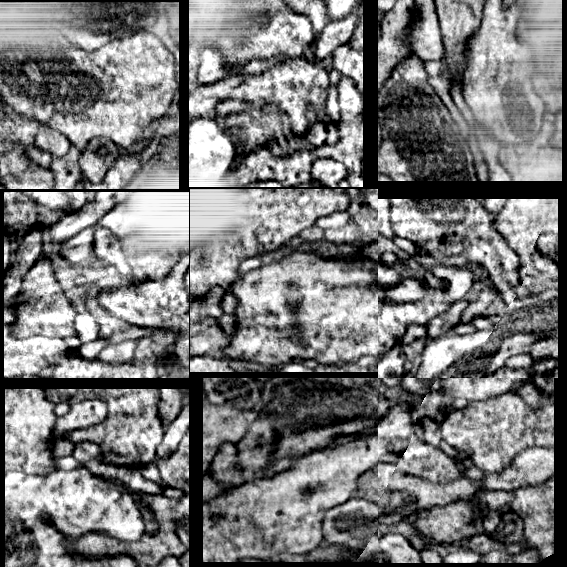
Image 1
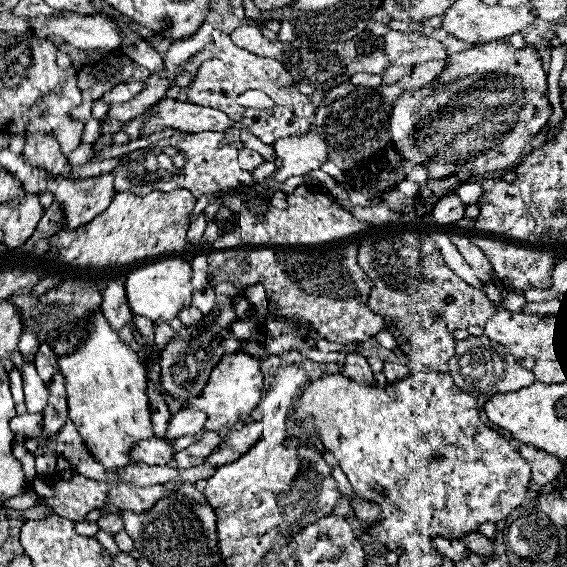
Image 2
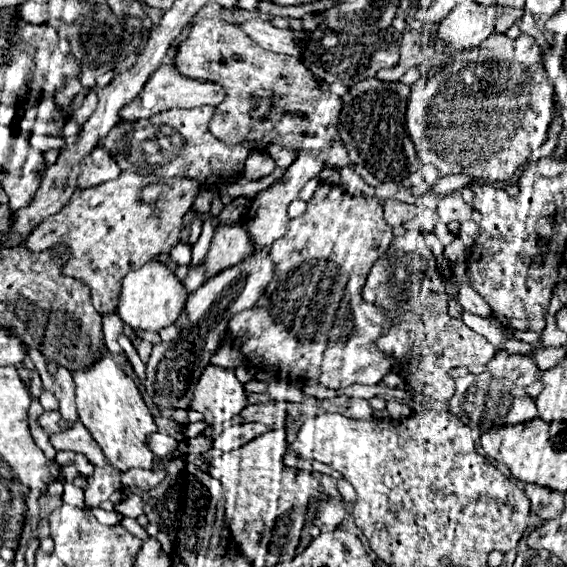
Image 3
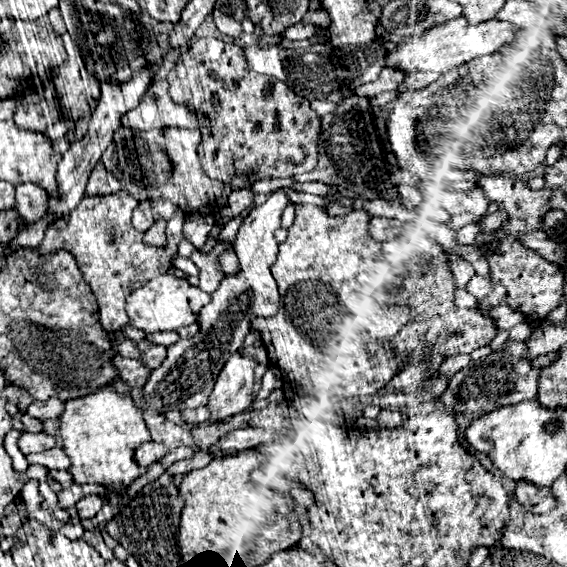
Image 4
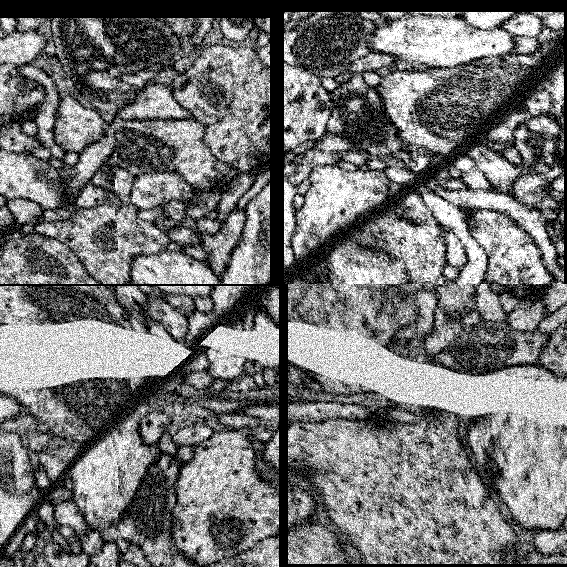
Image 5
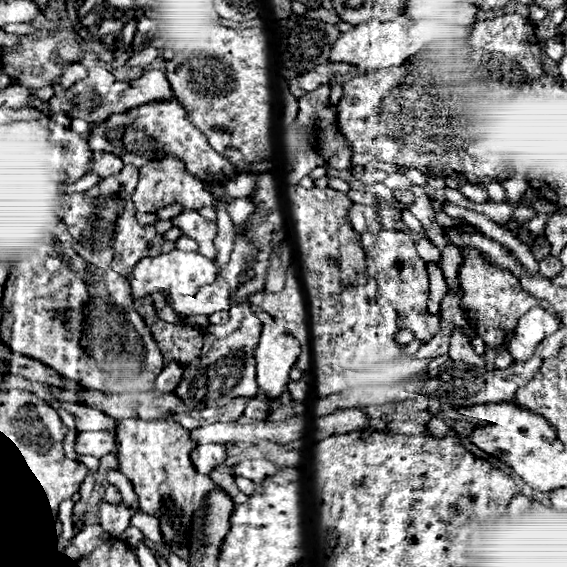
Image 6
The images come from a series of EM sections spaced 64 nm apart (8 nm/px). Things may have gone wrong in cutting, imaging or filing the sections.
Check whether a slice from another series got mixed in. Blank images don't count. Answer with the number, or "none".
1

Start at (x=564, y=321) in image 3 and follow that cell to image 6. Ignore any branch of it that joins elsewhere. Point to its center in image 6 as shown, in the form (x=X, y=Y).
(x=535, y=327)

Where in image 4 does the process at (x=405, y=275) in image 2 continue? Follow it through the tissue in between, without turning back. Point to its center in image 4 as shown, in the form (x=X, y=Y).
(x=412, y=275)

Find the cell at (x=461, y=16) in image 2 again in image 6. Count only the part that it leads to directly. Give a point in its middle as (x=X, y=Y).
(x=379, y=45)

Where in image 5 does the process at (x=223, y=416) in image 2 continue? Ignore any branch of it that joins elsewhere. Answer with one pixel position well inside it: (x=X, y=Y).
(x=226, y=361)

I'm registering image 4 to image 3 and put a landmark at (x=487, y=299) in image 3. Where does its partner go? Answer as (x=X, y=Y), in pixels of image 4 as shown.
(x=498, y=284)

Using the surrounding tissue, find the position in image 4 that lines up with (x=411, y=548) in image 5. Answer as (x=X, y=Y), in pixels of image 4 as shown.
(x=390, y=553)

